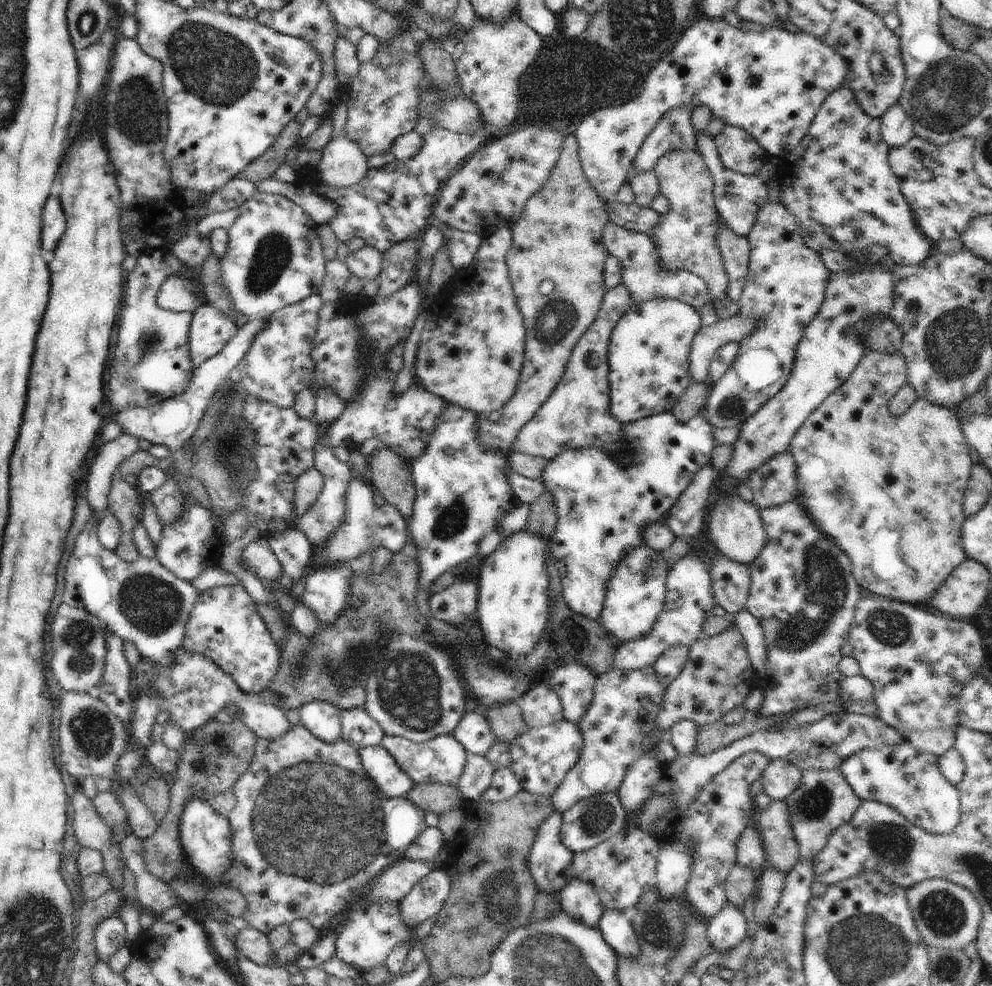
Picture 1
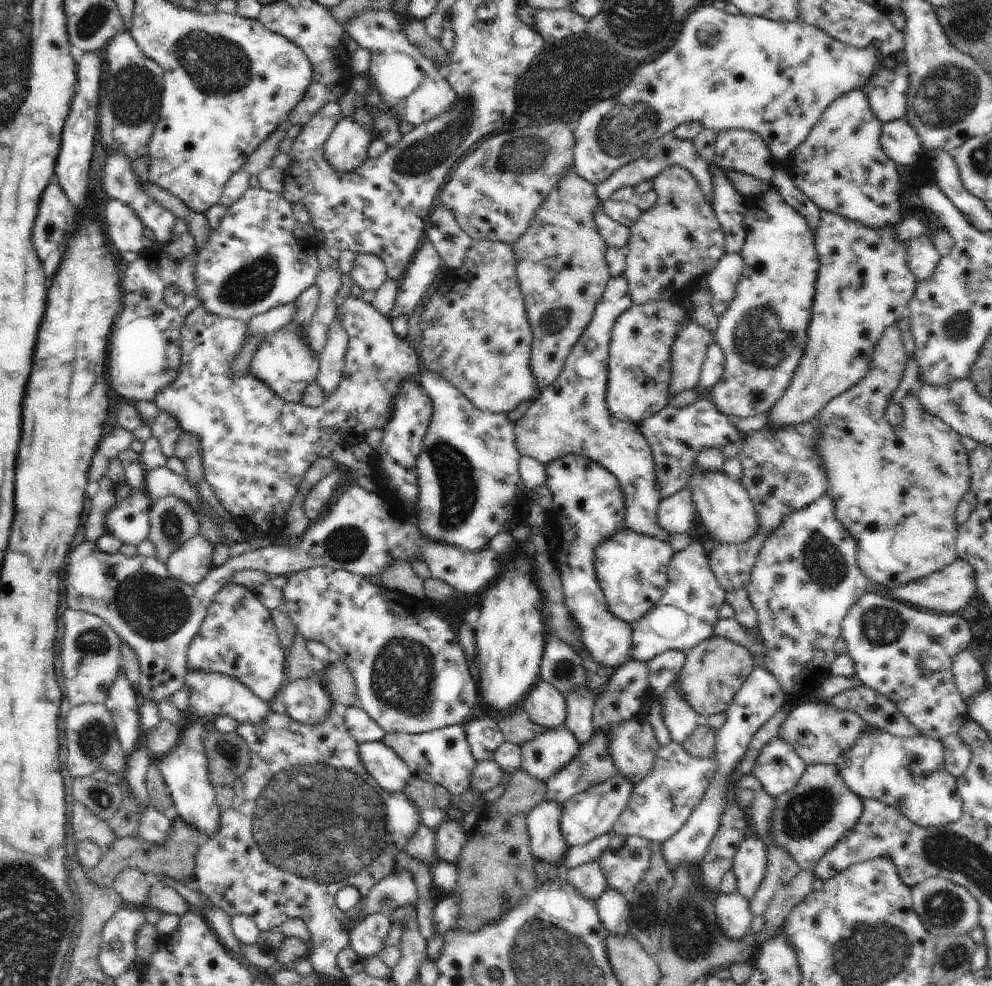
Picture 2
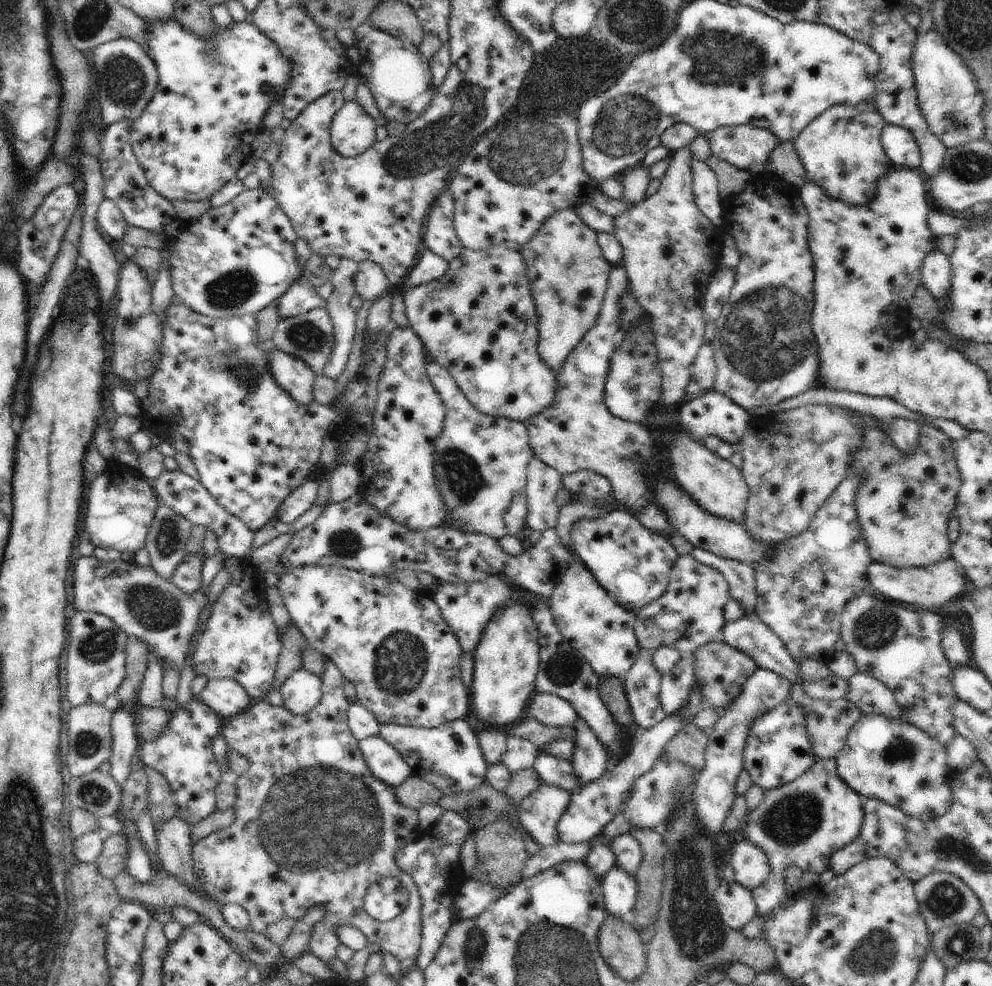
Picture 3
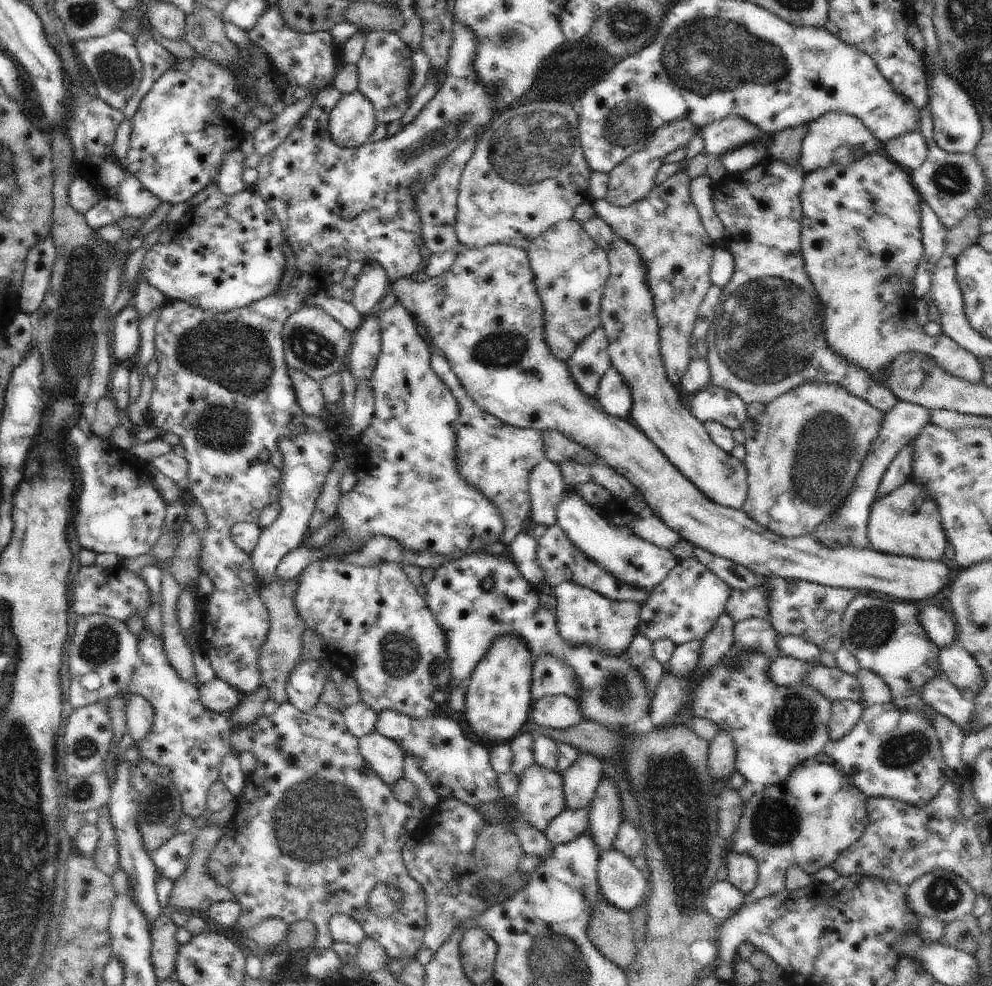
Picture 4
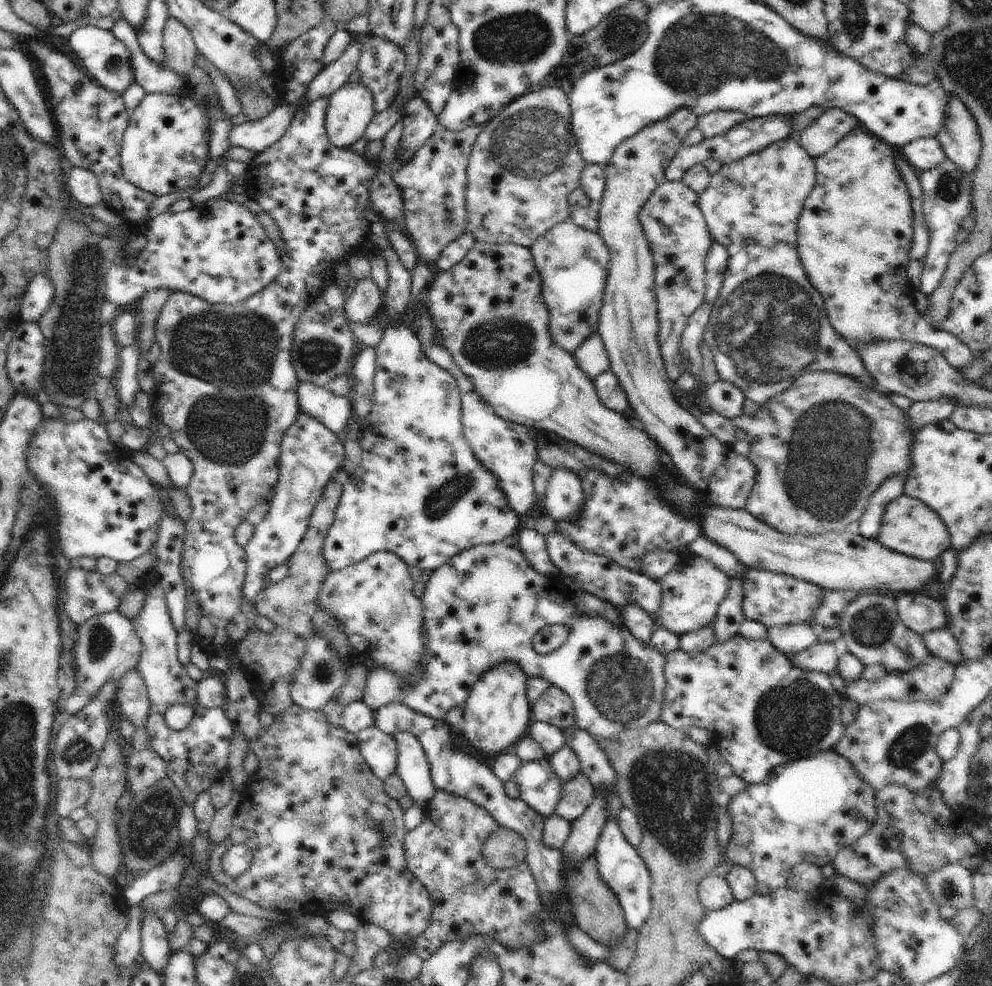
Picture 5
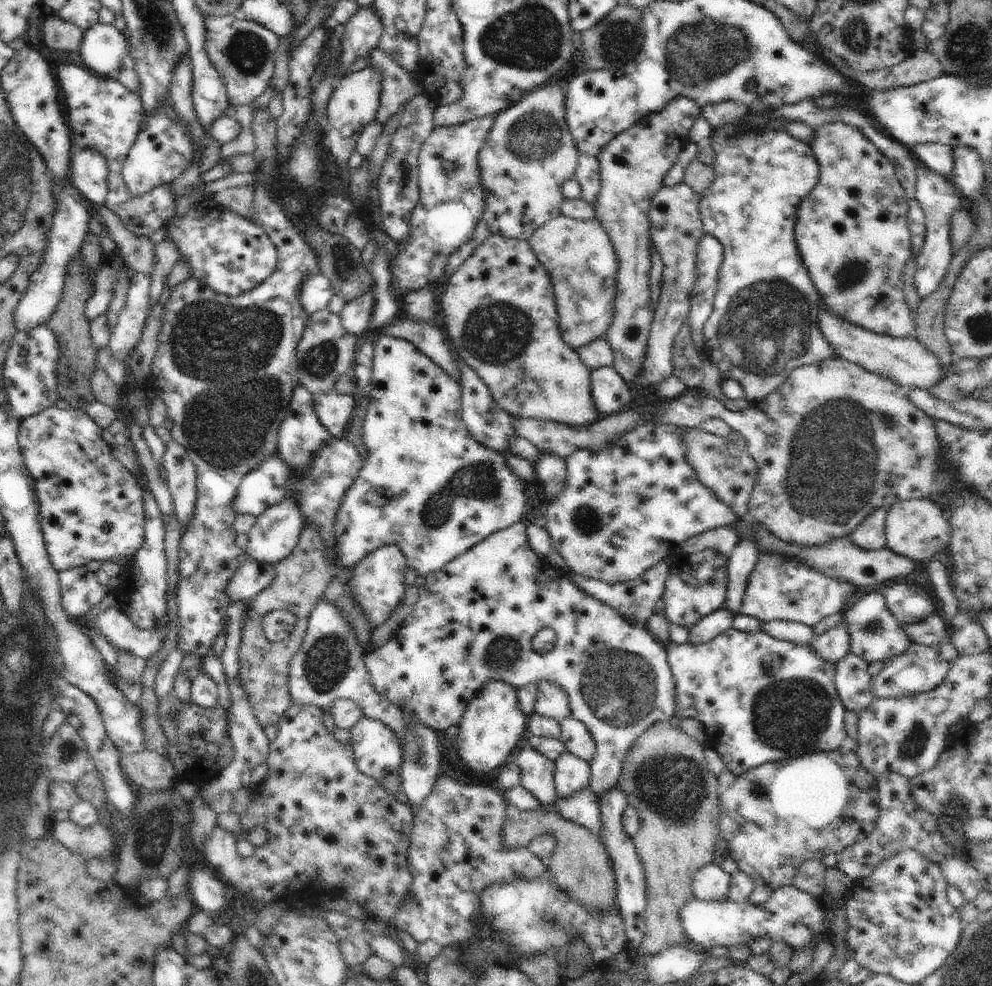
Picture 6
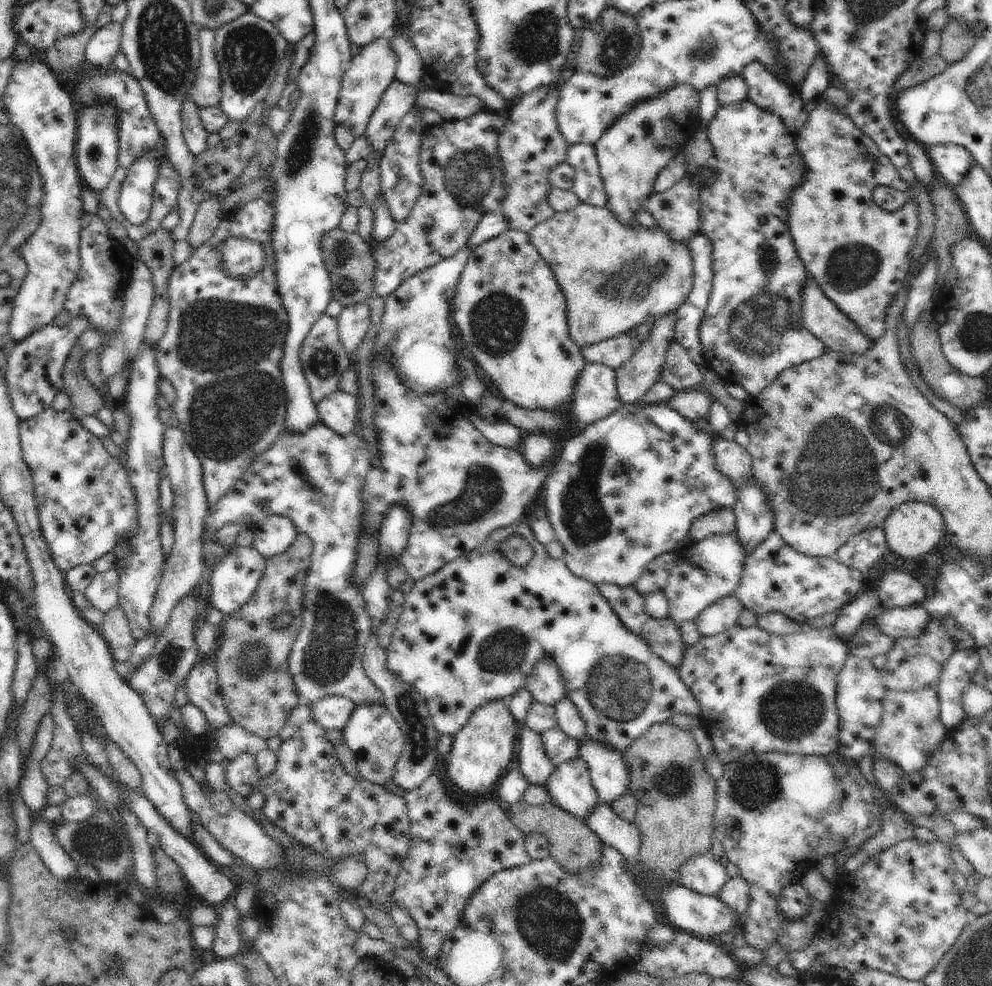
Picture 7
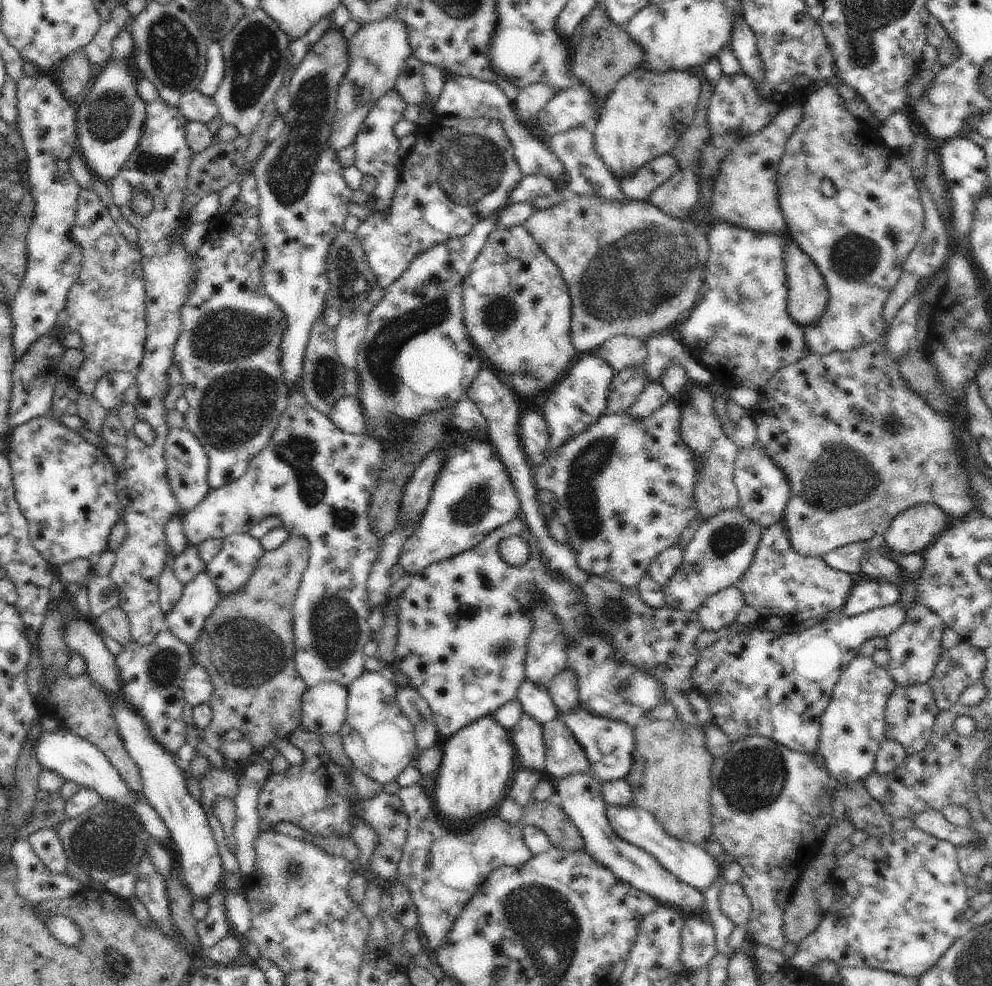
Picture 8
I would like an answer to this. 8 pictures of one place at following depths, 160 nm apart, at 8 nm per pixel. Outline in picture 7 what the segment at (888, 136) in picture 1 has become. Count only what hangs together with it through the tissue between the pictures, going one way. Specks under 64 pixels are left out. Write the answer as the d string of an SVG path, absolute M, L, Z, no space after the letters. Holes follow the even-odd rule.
M954 143L927 147L926 152L936 172L954 186L961 183L965 174L976 164L966 148Z

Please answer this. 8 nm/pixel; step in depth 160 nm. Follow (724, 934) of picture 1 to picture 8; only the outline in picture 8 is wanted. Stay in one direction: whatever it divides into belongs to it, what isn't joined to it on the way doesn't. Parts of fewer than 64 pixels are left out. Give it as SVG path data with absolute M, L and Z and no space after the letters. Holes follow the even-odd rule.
M632 806L608 807L607 817L614 832L622 840L628 841L638 848L647 850L659 860L659 863L668 872L671 872L683 883L689 884L704 893L714 882L721 880L721 860L714 860L709 853L706 853L704 849L695 844L672 838L661 828L661 824L651 812Z

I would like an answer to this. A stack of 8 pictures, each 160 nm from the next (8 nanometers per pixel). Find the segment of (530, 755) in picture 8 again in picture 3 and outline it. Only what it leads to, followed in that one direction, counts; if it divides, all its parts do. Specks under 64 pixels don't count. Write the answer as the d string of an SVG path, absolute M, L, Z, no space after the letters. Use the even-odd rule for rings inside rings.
M544 782L522 800L518 807L518 822L523 830L542 847L559 842L557 824L570 804L571 793Z

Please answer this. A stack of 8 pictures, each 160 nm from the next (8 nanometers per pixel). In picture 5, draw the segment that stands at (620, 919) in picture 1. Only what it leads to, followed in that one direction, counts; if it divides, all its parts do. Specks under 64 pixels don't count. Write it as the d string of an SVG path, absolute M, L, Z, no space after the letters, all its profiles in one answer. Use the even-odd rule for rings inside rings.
M616 817L608 819L604 825L594 855L603 882L612 889L623 908L629 931L640 930L651 911L652 879L646 863L640 858L638 850L626 840L625 834L620 830Z

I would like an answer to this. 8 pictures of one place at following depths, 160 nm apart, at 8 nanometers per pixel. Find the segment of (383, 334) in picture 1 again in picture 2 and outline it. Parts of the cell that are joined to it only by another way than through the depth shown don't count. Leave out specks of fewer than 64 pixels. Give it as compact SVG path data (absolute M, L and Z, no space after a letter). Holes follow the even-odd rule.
M423 240L413 261L402 275L395 305L386 317L392 321L402 315L410 316L442 265L441 256L434 245Z

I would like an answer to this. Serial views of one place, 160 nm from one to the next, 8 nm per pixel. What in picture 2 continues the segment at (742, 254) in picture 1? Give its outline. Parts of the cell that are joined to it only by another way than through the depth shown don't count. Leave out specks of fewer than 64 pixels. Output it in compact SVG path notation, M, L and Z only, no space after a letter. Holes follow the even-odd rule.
M726 253L718 266L707 276L707 290L712 298L712 310L721 317L734 300L734 295L744 272L744 261L740 253Z

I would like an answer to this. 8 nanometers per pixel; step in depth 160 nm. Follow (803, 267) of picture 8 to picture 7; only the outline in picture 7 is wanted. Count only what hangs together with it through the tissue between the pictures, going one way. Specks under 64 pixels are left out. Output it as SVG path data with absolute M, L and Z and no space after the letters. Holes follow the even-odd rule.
M808 281L803 285L801 308L802 327L817 336L826 346L827 350L844 353L845 355L862 355L870 350L874 342L867 337L852 319L848 319L843 312L822 292L822 289L814 281L816 286L808 286Z

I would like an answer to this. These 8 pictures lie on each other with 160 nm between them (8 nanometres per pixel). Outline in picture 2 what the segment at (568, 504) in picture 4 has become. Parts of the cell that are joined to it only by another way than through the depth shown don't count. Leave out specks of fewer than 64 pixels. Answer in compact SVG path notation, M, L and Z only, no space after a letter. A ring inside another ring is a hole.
M626 528L596 549L596 574L609 611L628 624L636 624L666 592L667 568L674 556L668 542L641 535Z

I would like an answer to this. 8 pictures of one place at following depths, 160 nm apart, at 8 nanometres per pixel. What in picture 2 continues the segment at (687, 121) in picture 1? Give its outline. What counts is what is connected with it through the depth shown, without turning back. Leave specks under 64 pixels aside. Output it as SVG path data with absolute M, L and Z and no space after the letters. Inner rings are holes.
M672 132L665 134L662 138L652 144L646 154L625 164L622 168L619 168L612 174L607 181L599 184L596 187L596 194L601 198L603 204L609 203L610 198L616 189L622 187L635 188L644 181L653 180L653 178L661 171L662 167L669 165L680 165L686 168L686 170L689 170L694 175L694 178L697 178L700 188L703 190L707 201L711 204L713 201L713 176L709 171L710 163L703 156L698 154L693 141L680 140L676 138L675 134Z

